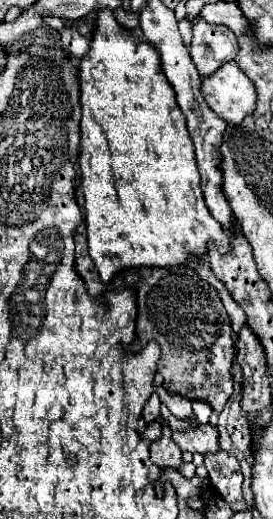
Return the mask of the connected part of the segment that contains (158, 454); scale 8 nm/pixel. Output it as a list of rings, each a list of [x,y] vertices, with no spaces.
[[[162,419],[161,424],[163,433],[161,433],[161,439],[157,439],[157,441],[153,441],[150,444],[150,459],[155,465],[159,465],[159,467],[173,467],[173,469],[177,469],[183,463],[181,451],[173,443],[173,432],[169,429],[168,420]]]

